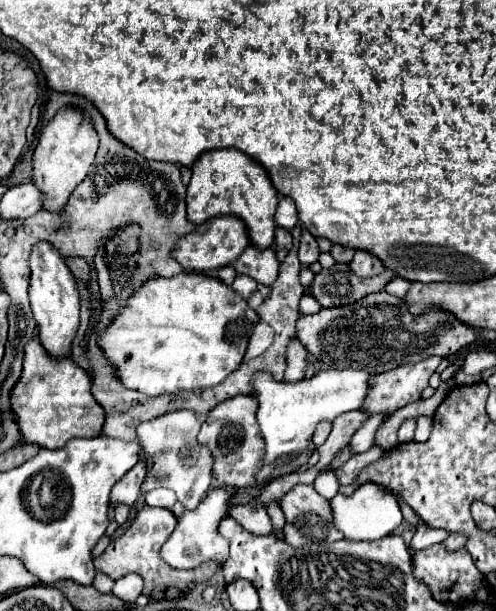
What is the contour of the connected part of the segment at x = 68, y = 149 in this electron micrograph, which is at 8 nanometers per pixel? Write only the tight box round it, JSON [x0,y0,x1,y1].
[33,107,99,213]

